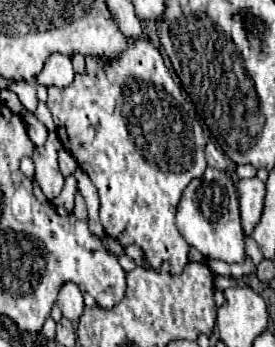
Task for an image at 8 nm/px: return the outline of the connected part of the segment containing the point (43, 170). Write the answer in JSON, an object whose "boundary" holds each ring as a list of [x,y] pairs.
{"boundary":[[[50,132],[46,144],[38,146],[32,156],[34,166],[36,166],[34,182],[42,188],[42,192],[46,194],[48,200],[56,198],[64,184],[64,176],[58,170],[58,150],[60,148],[62,148],[62,144],[60,144],[56,132]]]}

